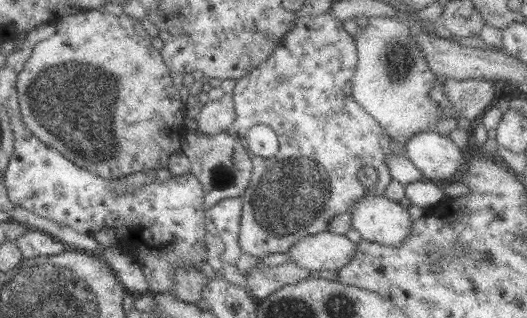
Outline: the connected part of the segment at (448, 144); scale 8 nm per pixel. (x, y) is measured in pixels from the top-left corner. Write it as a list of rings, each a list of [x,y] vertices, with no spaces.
[[[428,130],[411,135],[404,143],[405,156],[424,179],[455,181],[464,161],[462,152],[449,138]]]

